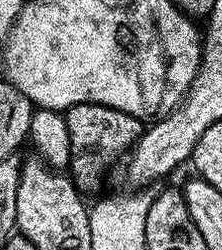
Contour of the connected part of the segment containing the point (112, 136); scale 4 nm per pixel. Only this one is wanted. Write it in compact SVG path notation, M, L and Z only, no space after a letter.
M83 102L71 106L64 114L66 128L70 130L70 160L68 170L73 182L81 191L92 190L100 182L104 169L116 157L127 155L142 133L140 119L121 110L115 110L102 104Z

